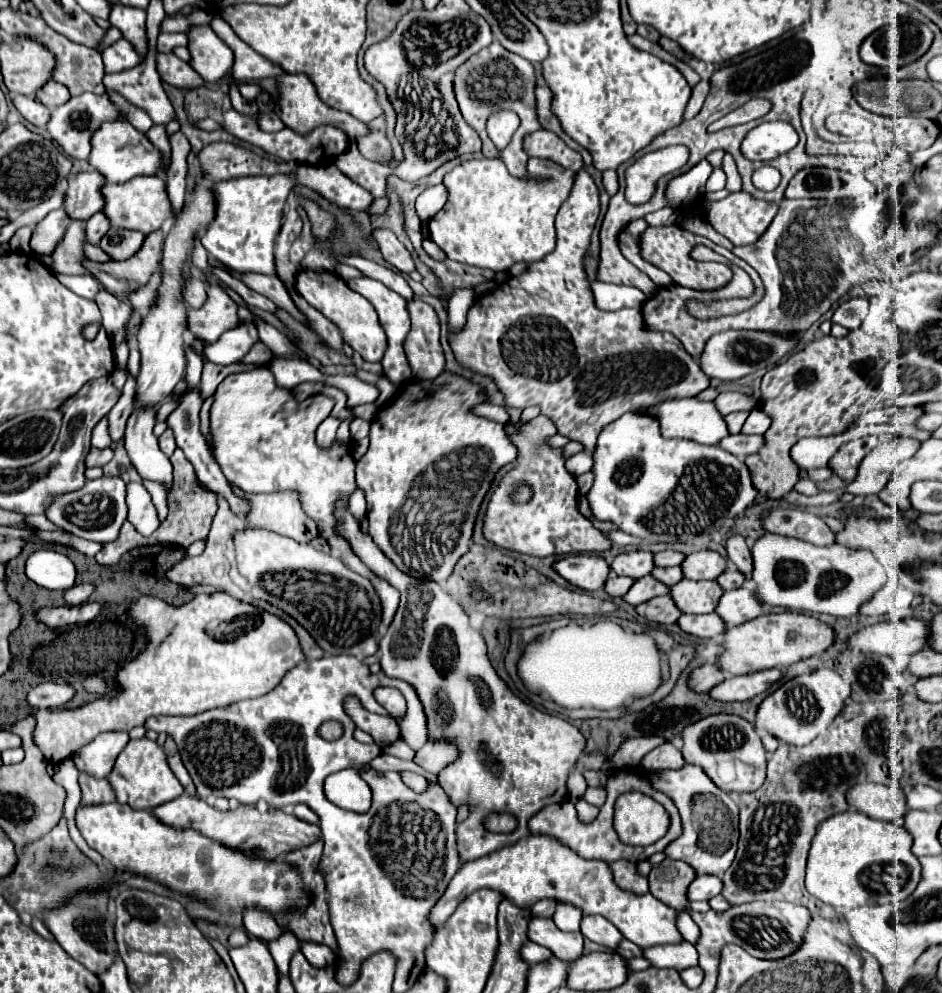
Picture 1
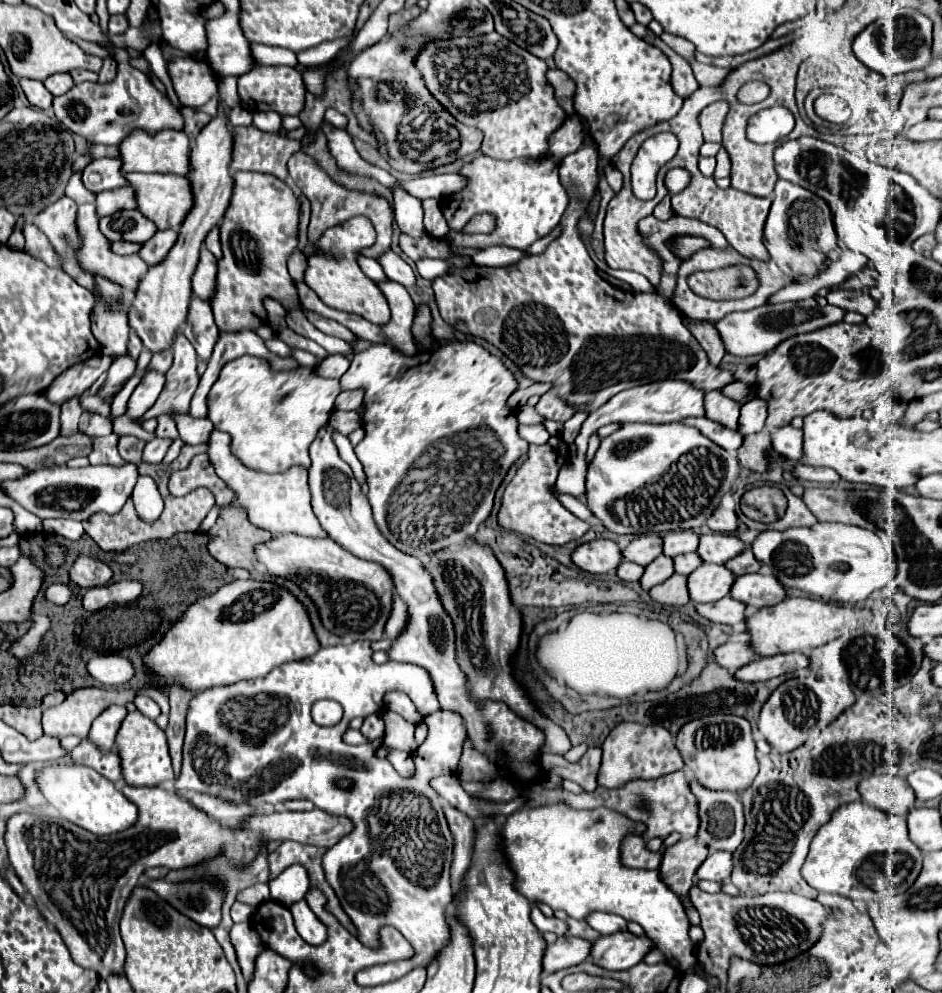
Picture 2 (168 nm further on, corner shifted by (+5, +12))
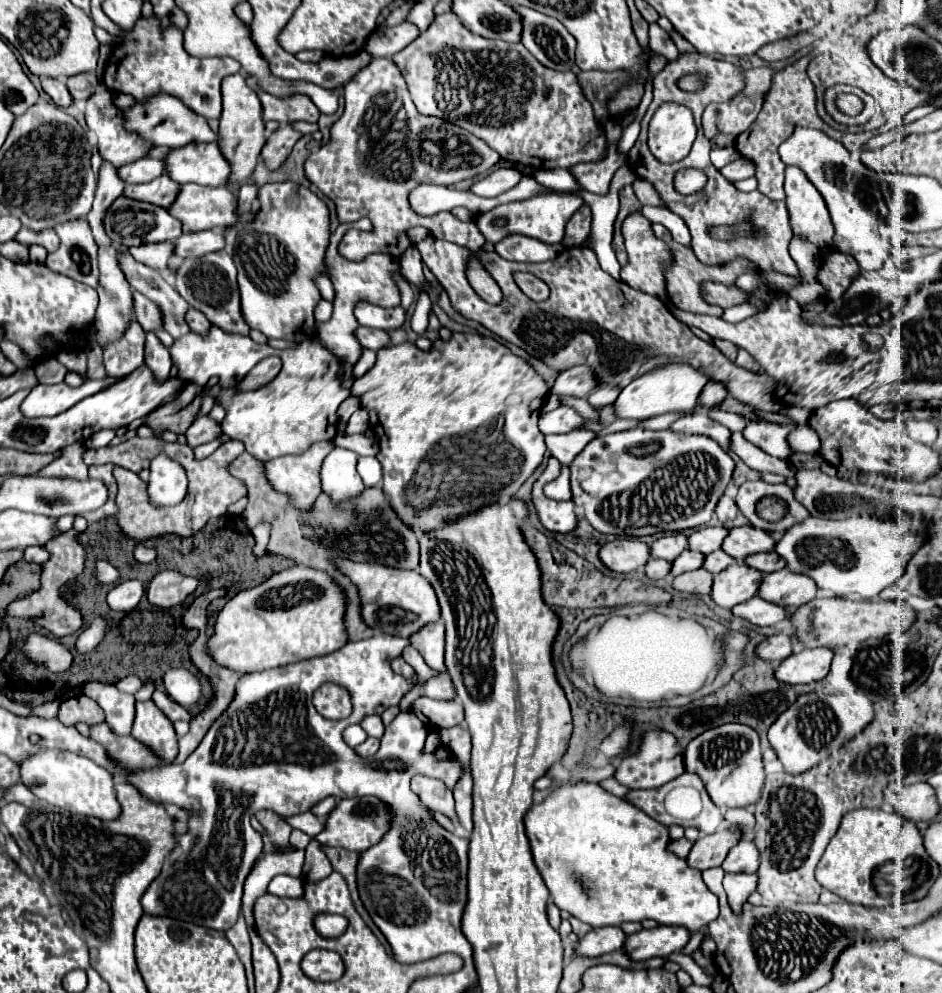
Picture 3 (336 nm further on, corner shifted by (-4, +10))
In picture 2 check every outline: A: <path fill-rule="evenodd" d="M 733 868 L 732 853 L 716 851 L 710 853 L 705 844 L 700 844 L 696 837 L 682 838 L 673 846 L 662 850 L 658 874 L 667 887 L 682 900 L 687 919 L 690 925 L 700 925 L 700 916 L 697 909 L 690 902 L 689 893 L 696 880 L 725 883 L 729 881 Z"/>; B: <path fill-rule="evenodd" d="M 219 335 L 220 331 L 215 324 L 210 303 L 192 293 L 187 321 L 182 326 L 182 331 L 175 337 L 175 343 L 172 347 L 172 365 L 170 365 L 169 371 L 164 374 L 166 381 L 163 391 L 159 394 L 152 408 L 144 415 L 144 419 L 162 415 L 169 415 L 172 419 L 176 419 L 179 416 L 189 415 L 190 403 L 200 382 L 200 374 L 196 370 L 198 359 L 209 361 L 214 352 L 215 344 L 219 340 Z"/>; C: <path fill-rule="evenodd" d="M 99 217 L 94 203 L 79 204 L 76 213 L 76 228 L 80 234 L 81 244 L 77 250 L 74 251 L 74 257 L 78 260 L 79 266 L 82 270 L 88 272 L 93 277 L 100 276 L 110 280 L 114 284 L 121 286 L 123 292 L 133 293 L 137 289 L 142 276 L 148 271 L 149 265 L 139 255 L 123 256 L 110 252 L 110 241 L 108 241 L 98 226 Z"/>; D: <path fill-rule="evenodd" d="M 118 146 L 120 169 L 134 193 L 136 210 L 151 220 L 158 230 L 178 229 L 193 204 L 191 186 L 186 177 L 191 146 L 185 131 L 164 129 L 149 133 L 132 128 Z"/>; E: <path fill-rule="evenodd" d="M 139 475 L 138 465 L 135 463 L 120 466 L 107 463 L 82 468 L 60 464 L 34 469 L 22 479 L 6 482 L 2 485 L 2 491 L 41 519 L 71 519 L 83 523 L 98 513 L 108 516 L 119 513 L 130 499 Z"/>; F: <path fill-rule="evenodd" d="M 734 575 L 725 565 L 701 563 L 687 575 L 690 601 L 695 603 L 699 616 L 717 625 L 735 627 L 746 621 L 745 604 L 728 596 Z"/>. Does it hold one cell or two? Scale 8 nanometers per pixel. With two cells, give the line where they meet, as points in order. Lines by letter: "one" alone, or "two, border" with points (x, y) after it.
A: two, border (710, 853), (694, 871), (695, 880)
B: two, border (181, 332), (191, 344), (198, 358)
C: one
D: two, border (122, 173), (131, 171), (170, 172), (185, 176)
E: one
F: two, border (727, 595), (714, 601), (695, 603)

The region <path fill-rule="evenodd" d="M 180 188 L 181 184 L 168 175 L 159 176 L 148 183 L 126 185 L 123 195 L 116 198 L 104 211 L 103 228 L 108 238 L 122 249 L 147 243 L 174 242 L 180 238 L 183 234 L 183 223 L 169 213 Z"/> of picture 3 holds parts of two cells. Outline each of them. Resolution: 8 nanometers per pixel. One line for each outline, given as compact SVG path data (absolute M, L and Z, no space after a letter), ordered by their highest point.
M168 175L159 176L152 182L126 185L123 195L127 198L140 199L144 202L170 208L180 193L181 184Z
M121 195L112 202L112 205L104 211L102 221L108 238L122 249L147 243L174 242L183 234L183 223L169 213L169 208L163 208L140 199L127 198L127 195Z

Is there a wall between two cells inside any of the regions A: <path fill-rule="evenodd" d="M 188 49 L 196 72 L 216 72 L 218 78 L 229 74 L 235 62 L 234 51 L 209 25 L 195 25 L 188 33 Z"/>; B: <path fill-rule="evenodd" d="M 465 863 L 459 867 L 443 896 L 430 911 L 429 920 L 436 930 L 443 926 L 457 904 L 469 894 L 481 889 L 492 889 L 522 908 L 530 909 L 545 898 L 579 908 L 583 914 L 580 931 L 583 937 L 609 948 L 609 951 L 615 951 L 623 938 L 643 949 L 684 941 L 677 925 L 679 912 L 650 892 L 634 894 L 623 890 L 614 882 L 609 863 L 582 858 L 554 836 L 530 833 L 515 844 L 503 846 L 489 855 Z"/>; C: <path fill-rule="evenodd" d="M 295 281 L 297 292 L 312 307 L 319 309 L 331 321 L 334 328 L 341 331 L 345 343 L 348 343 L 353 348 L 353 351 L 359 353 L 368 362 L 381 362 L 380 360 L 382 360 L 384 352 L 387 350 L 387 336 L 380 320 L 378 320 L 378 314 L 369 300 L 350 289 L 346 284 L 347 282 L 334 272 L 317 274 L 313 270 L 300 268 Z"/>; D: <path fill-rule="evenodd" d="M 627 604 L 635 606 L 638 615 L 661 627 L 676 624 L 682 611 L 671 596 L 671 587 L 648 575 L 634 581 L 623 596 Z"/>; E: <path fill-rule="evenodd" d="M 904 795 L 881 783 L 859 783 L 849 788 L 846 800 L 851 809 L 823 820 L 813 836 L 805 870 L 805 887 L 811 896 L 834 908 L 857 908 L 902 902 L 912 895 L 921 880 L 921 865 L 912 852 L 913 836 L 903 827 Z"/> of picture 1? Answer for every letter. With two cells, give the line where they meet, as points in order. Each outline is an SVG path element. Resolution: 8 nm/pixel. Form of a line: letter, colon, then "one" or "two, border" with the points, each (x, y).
A: one
B: two, border (583, 916), (586, 914), (602, 915), (624, 937)
C: one
D: two, border (670, 595), (668, 593), (658, 594), (635, 606)
E: two, border (851, 809), (860, 811), (874, 819), (892, 821), (902, 827)

